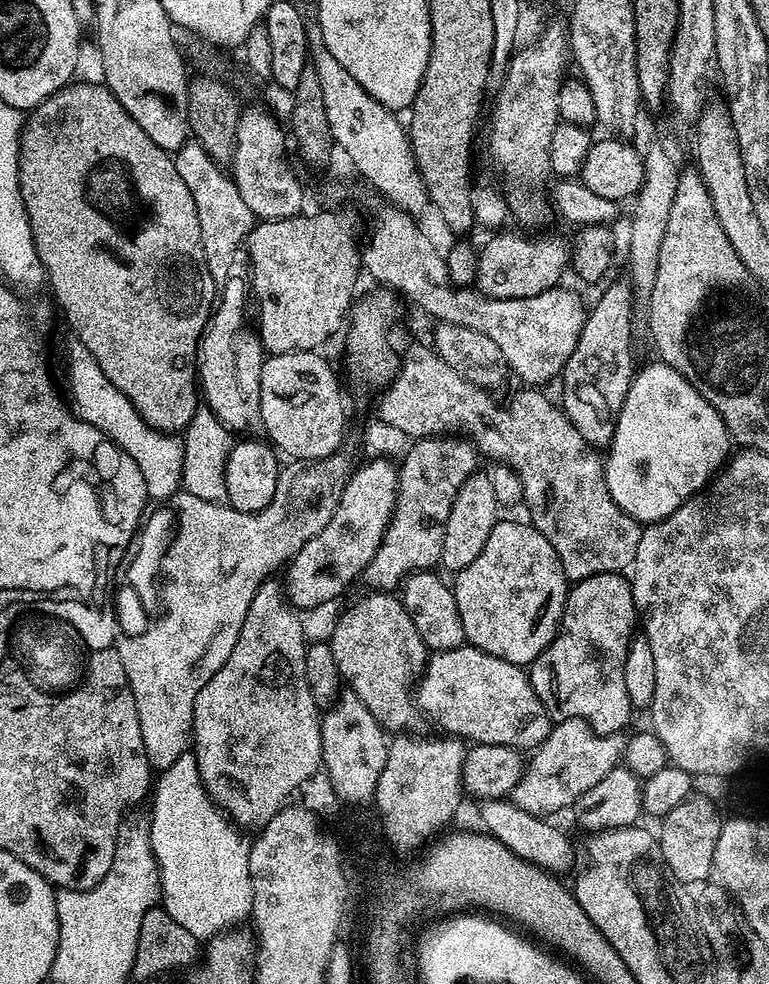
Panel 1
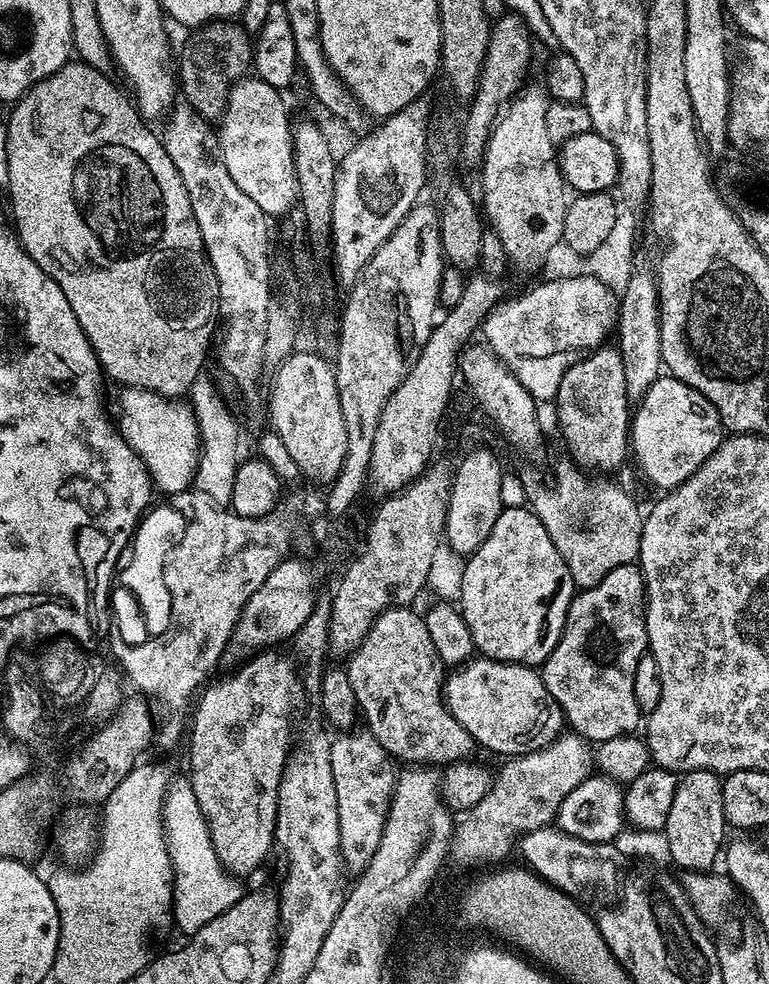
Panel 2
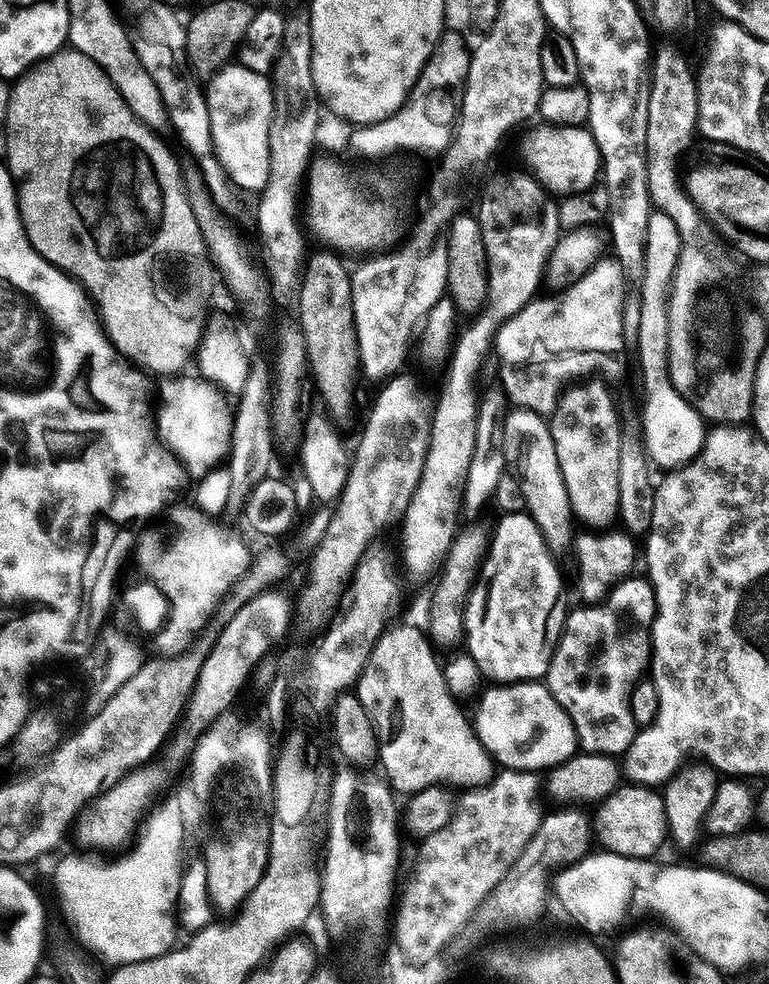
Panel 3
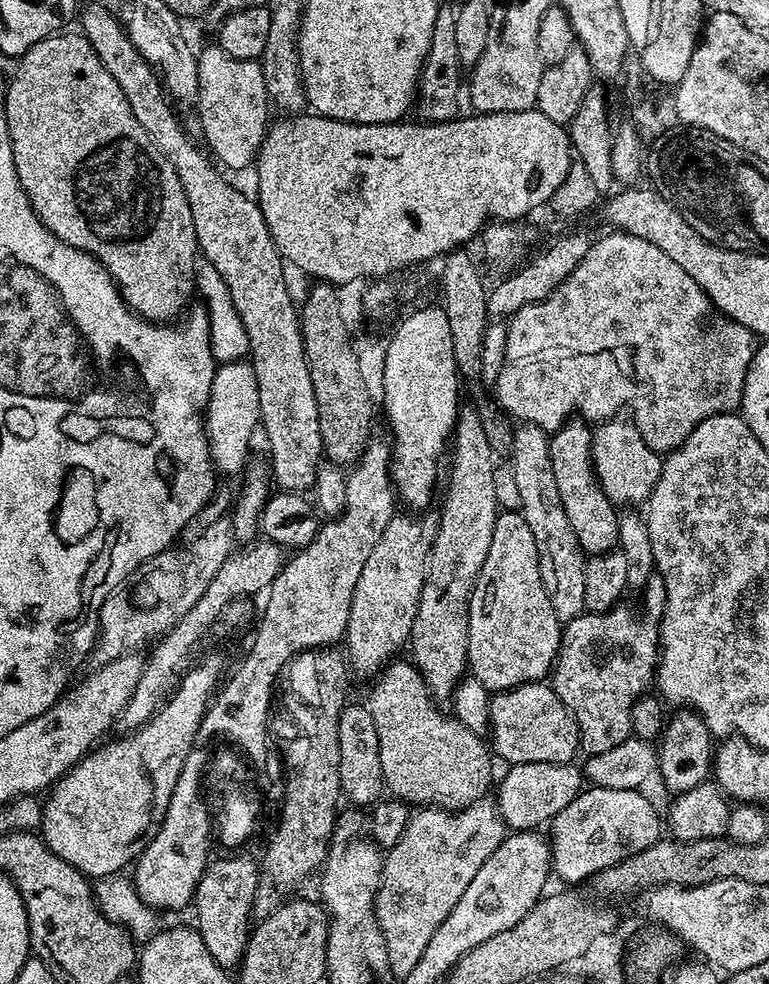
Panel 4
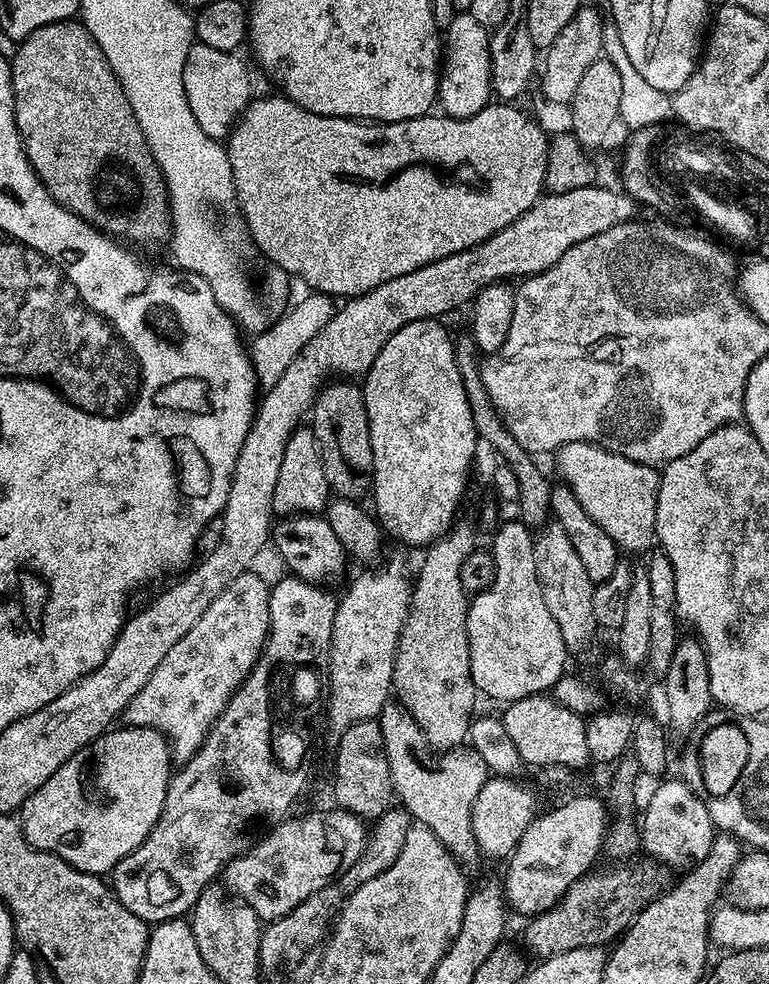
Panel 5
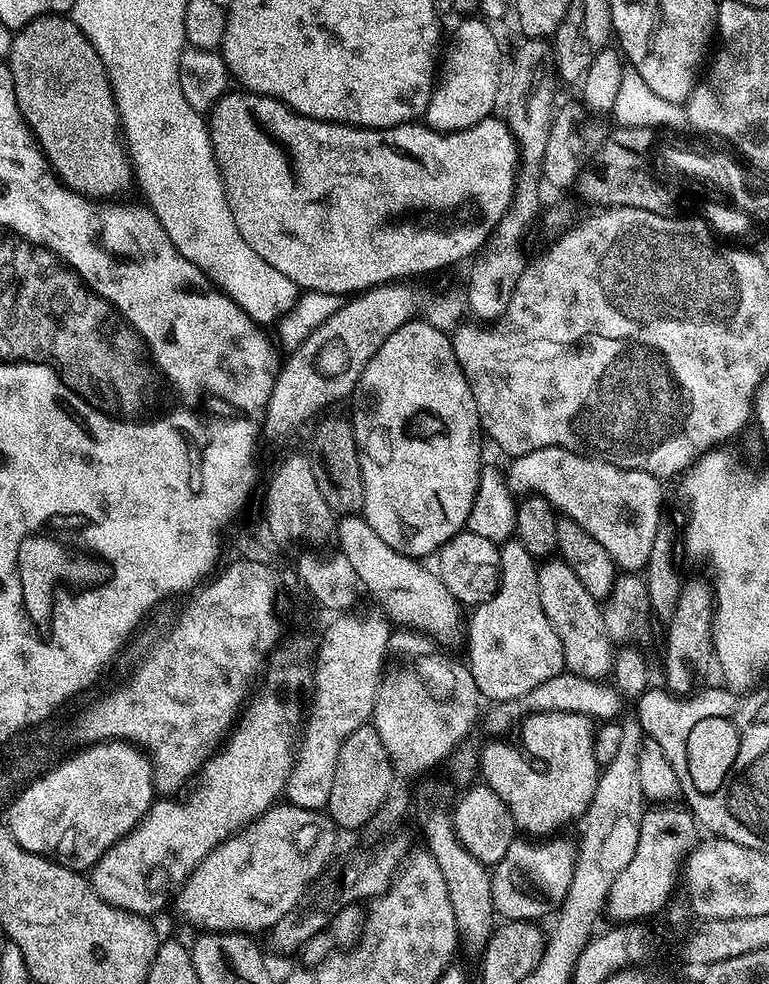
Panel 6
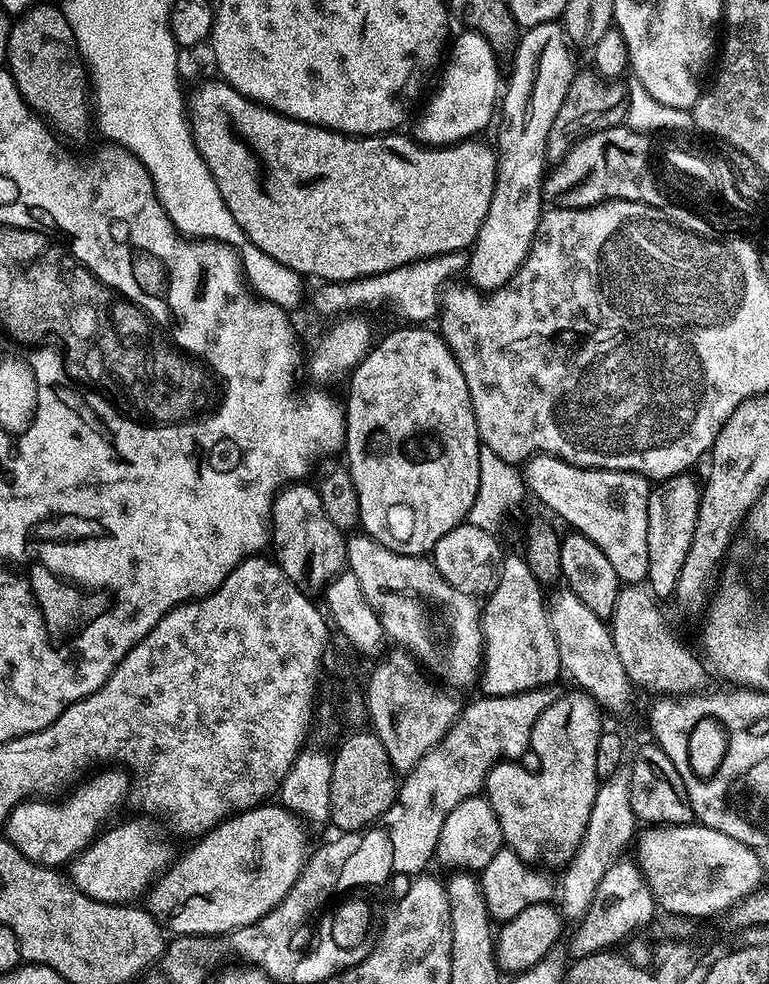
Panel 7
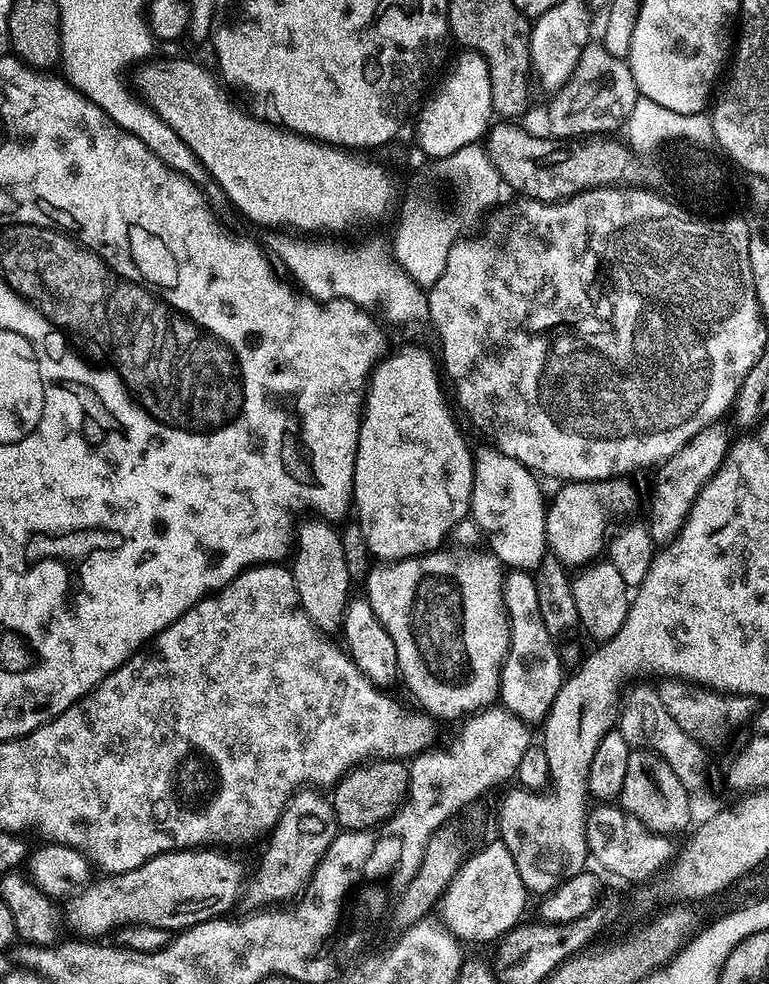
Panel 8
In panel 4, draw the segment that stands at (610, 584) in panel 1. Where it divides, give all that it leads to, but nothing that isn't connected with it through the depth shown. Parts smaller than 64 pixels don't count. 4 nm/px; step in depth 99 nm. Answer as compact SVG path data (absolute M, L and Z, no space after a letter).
M653 574L642 591L646 604L645 616L635 616L628 608L617 606L608 612L588 612L583 616L567 621L560 637L560 651L550 673L550 686L558 698L576 719L580 731L579 751L585 757L601 756L606 750L624 743L632 736L630 714L634 702L649 691L648 683L653 683L659 665L660 622L664 616L666 586L659 574Z

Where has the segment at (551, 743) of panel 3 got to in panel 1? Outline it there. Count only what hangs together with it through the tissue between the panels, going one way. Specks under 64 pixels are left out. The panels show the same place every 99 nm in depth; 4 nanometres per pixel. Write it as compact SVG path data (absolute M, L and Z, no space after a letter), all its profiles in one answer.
M471 646L435 653L428 663L423 665L414 695L417 709L423 715L425 712L430 719L437 720L448 731L445 733L468 742L497 744L517 750L535 750L548 737L554 723L553 717L548 715L534 686L528 680L527 671L521 665L511 664L502 658L486 654L481 648Z

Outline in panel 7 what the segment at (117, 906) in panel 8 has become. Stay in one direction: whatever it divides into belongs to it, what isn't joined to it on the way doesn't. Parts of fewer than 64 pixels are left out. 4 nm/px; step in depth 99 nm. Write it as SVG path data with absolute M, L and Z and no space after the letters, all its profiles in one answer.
M263 804L256 808L249 808L244 812L235 813L228 817L228 819L219 822L211 831L205 833L196 843L193 843L196 845L181 860L173 859L161 871L160 875L156 877L154 883L147 889L146 897L148 896L148 901L146 901L146 907L152 913L152 917L167 929L169 933L176 936L215 936L214 934L226 932L230 929L230 931L239 930L263 918L270 909L273 909L286 896L304 867L304 862L308 854L308 849L306 850L306 836L303 832L305 829L301 821L289 812L288 809L278 804L274 804L274 806L270 805Z

